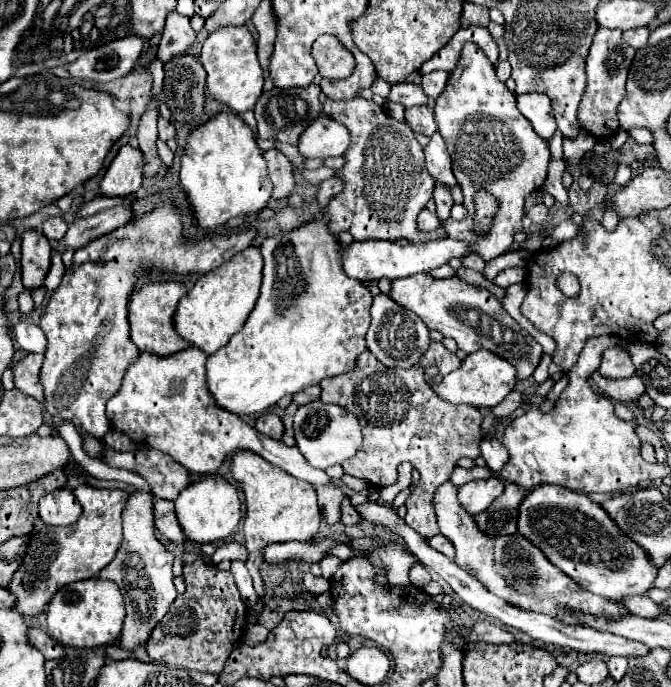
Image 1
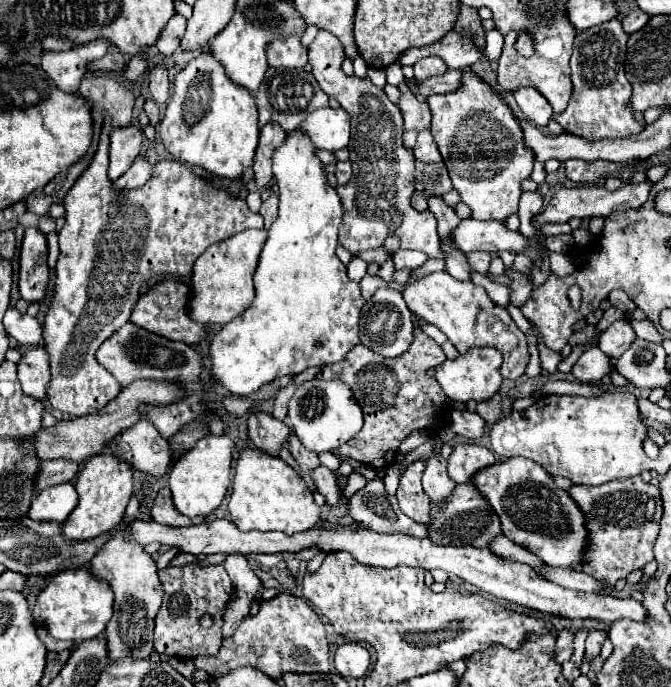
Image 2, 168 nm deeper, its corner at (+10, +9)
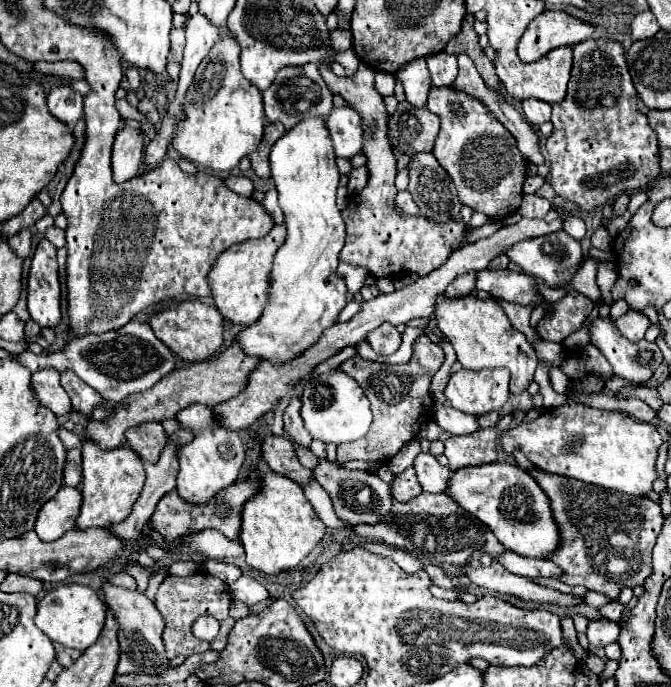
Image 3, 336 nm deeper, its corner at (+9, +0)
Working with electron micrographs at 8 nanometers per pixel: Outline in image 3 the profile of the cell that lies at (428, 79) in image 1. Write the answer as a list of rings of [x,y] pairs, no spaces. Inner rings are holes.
[[[439,52],[427,58],[427,68],[431,74],[431,88],[451,86],[457,76],[457,56]]]

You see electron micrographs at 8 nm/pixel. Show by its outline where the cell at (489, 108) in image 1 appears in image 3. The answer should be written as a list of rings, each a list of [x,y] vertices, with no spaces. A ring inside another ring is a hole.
[[[435,90],[429,92],[427,108],[441,118],[441,130],[433,146],[437,162],[451,176],[461,204],[483,212],[489,218],[505,218],[515,212],[523,198],[527,162],[515,146],[507,128],[483,106],[483,102],[441,102]]]

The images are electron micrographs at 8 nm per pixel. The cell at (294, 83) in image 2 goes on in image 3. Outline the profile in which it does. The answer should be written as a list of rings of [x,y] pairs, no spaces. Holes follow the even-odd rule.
[[[309,62],[303,66],[285,66],[275,76],[269,90],[263,92],[265,116],[269,122],[281,122],[285,126],[285,130],[291,130],[301,120],[315,118],[315,116],[327,116],[333,108],[331,98],[333,96],[331,96],[327,84],[323,82],[317,64]]]

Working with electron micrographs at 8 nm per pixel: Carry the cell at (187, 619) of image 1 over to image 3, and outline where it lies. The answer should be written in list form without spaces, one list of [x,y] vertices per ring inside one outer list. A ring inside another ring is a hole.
[[[193,574],[187,578],[179,578],[179,576],[167,576],[165,582],[159,586],[157,596],[155,596],[155,606],[159,608],[159,612],[165,618],[165,630],[163,630],[163,644],[165,644],[165,652],[167,658],[175,658],[179,654],[183,656],[191,656],[197,652],[205,652],[207,648],[213,650],[223,650],[227,646],[227,636],[235,624],[235,620],[229,616],[229,606],[231,606],[231,594],[229,594],[229,586],[209,574]],[[197,616],[215,616],[221,624],[219,636],[213,642],[203,642],[203,640],[195,640],[195,636],[191,634],[191,624],[195,622]]]

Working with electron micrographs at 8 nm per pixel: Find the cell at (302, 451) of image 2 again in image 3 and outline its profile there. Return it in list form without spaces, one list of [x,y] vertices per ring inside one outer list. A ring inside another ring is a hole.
[[[293,398],[291,404],[285,410],[285,434],[293,444],[299,444],[301,448],[309,448],[311,446],[311,436],[307,436],[307,432],[303,430],[303,418],[299,414],[299,398]]]

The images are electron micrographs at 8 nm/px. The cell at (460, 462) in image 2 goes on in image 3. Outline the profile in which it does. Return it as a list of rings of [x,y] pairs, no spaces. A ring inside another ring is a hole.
[[[505,414],[497,426],[481,428],[471,436],[451,436],[445,442],[445,456],[449,458],[449,470],[457,472],[465,466],[481,466],[497,460],[497,438],[511,424],[513,414]]]

